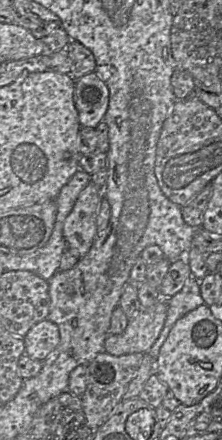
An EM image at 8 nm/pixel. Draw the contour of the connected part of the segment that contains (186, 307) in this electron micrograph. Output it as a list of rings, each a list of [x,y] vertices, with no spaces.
[[[190,275],[183,288],[174,296],[167,298],[168,310],[167,317],[162,331],[148,351],[148,355],[155,361],[164,341],[168,337],[172,327],[181,317],[205,304],[200,291],[200,281]]]

